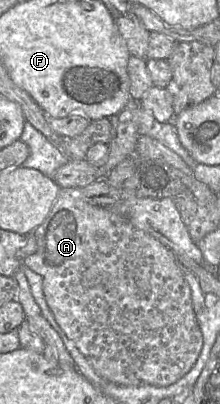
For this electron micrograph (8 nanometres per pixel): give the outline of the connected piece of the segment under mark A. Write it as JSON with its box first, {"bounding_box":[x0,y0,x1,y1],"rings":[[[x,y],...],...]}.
{"bounding_box":[23,188,203,387],"rings":[[[75,188],[59,190],[49,214],[34,230],[33,235],[36,238],[37,250],[23,260],[23,265],[42,277],[44,296],[56,322],[99,376],[123,386],[147,384],[165,387],[176,383],[192,369],[203,346],[203,335],[193,309],[191,288],[185,279],[185,274],[177,265],[176,255],[171,249],[153,236],[136,228],[128,219],[109,207],[89,204],[81,197],[80,190]]]}

